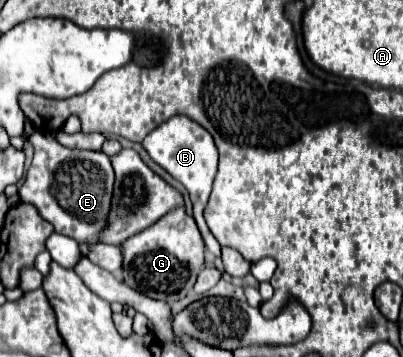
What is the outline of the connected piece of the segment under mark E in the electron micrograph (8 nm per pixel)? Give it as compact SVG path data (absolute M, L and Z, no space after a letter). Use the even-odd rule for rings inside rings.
M34 132L28 136L34 146L34 158L20 186L20 200L38 208L58 234L70 236L82 244L98 244L100 234L108 226L108 214L114 192L114 170L104 152L72 150L56 142L52 134Z

